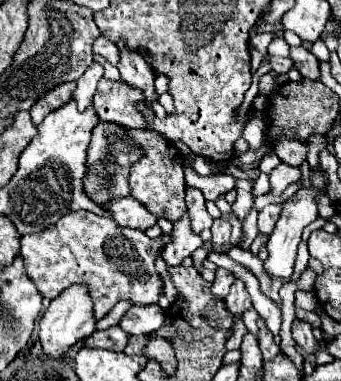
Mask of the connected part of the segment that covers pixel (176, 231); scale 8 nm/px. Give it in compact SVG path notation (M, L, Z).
M185 210L185 214L181 216L181 220L177 220L173 224L171 242L163 250L163 260L167 264L171 264L171 266L177 266L185 258L189 258L201 244L203 244L203 240L199 238L199 234L193 232L191 220L189 220L189 212Z

